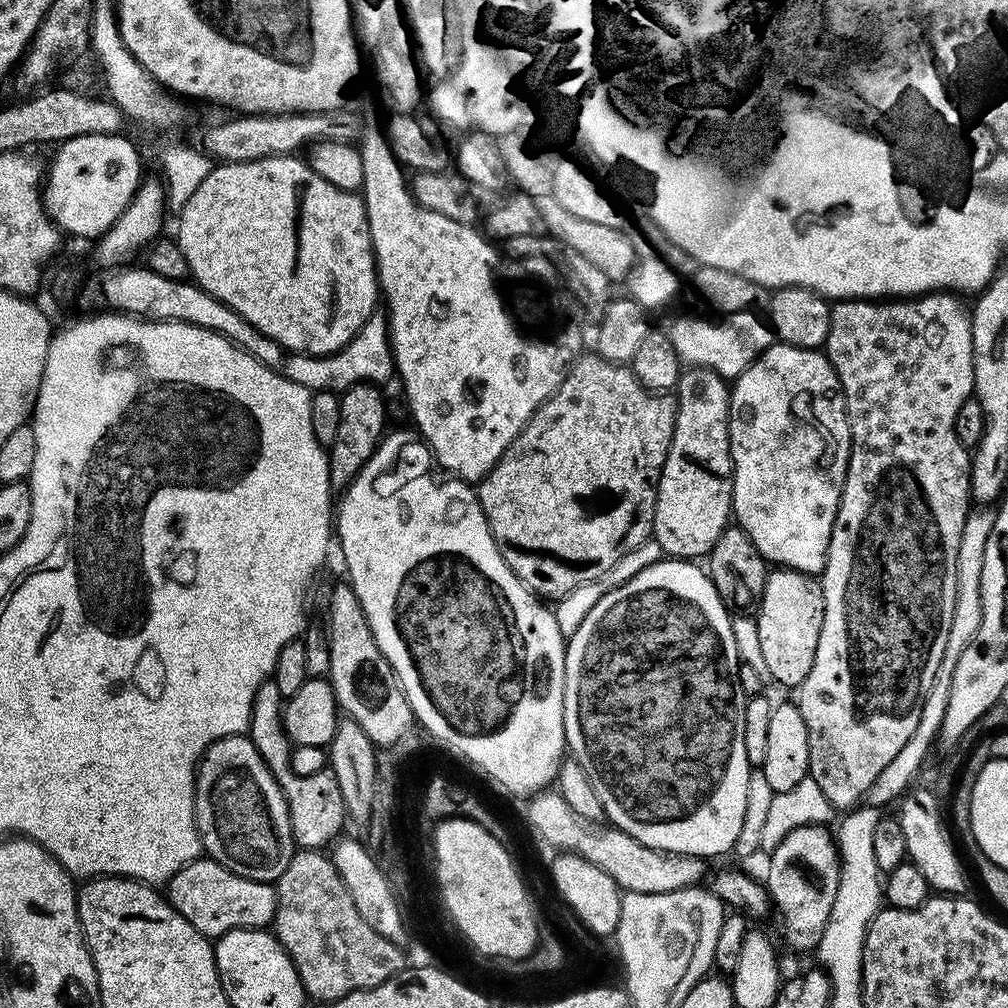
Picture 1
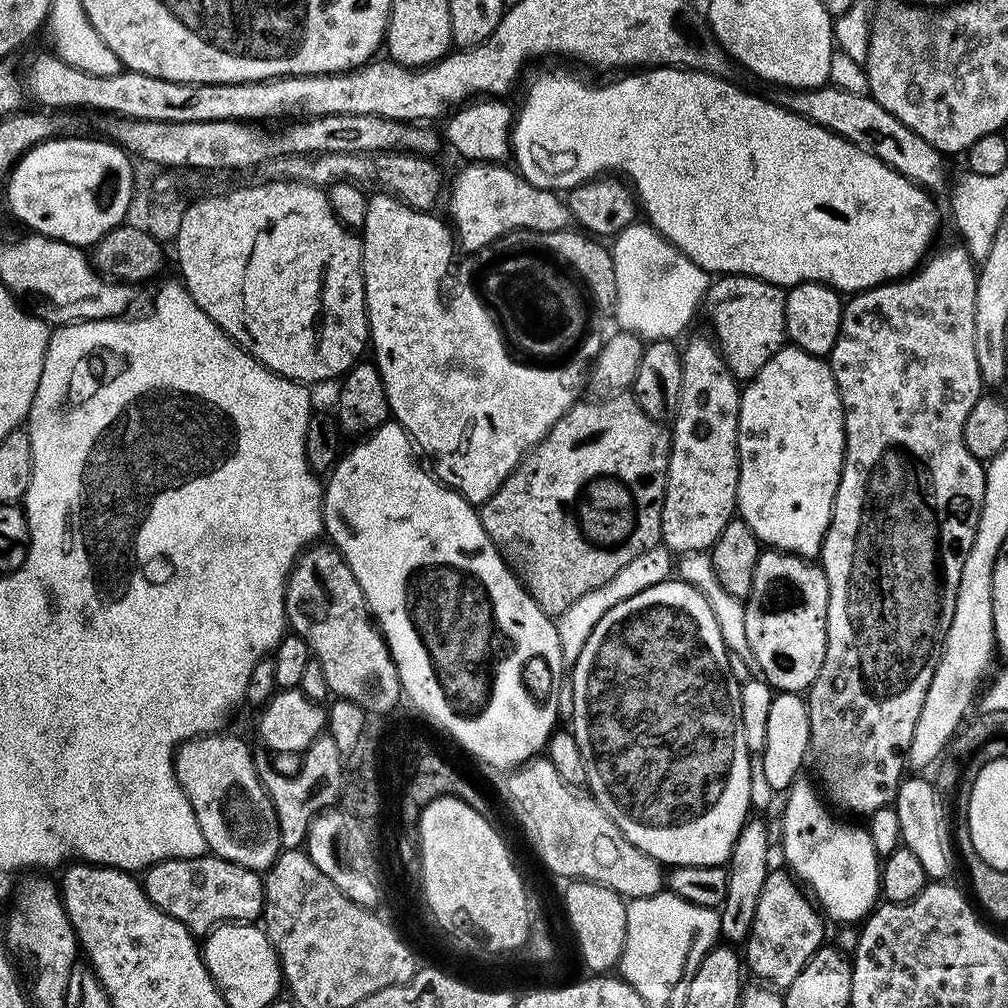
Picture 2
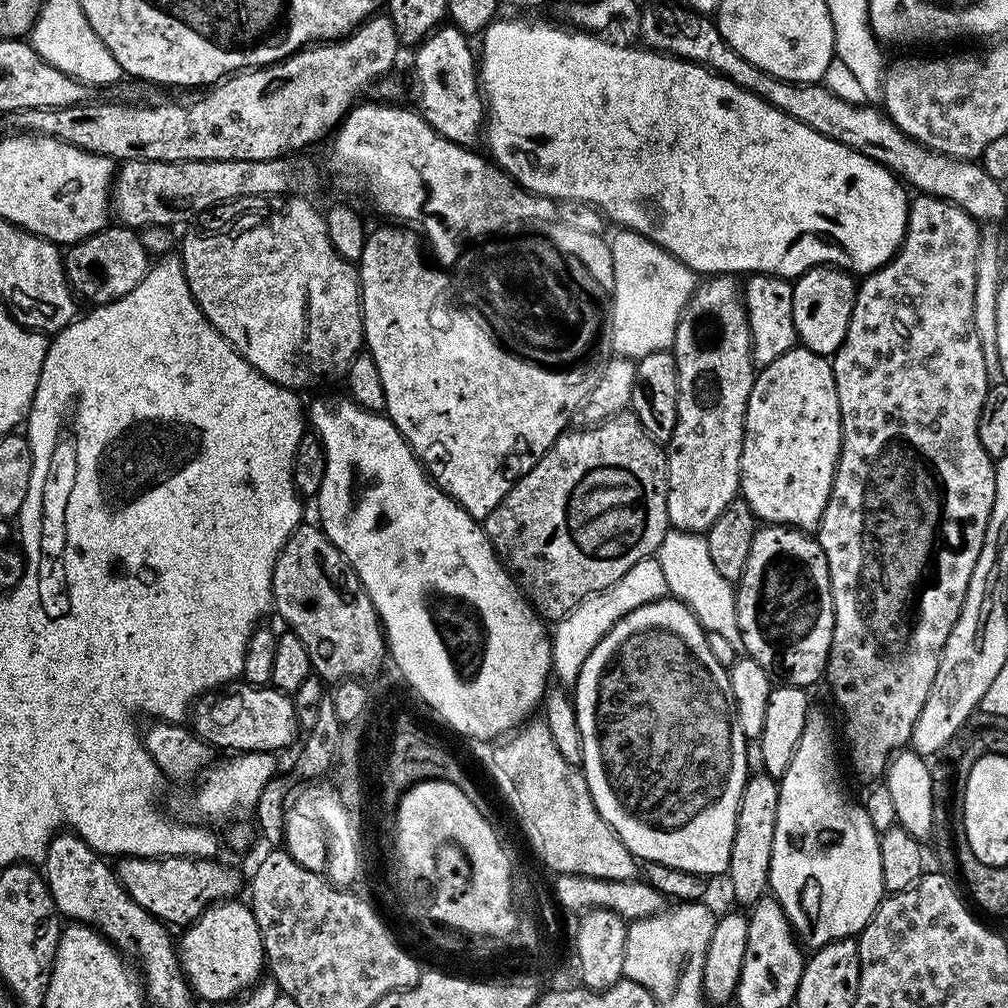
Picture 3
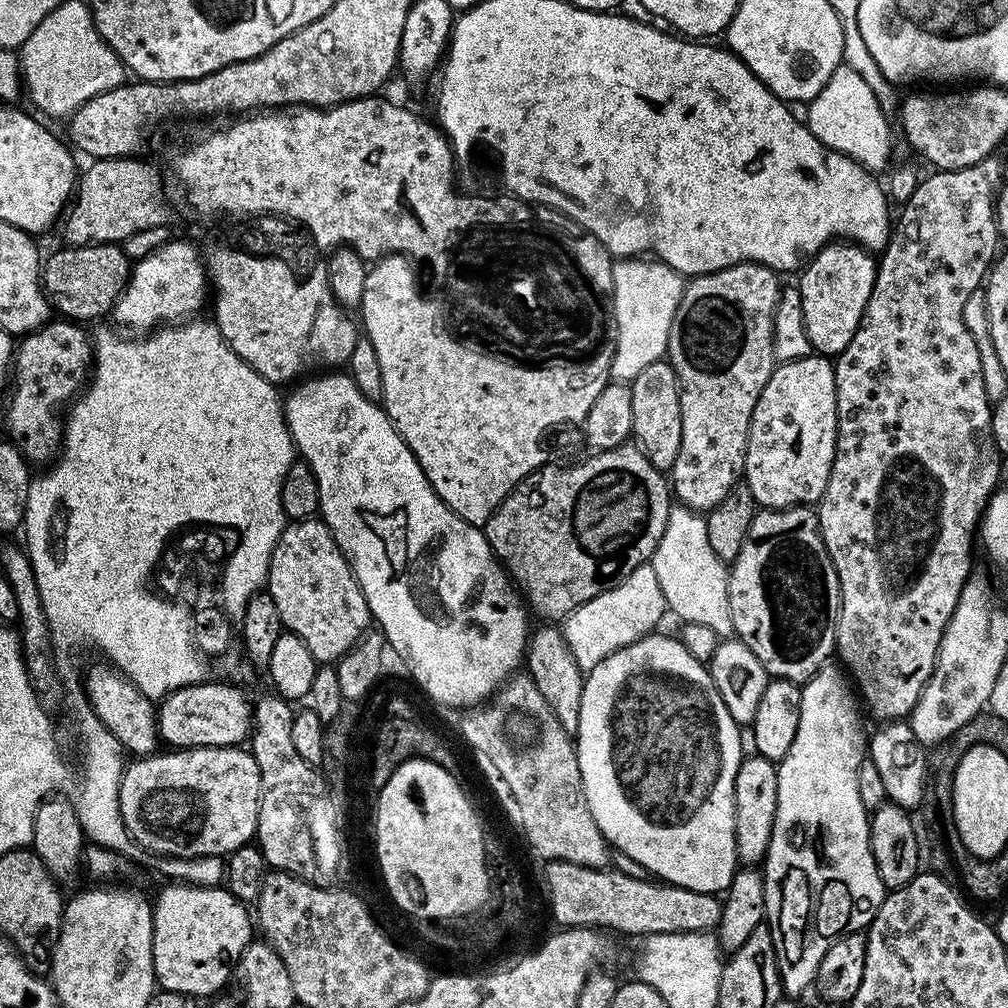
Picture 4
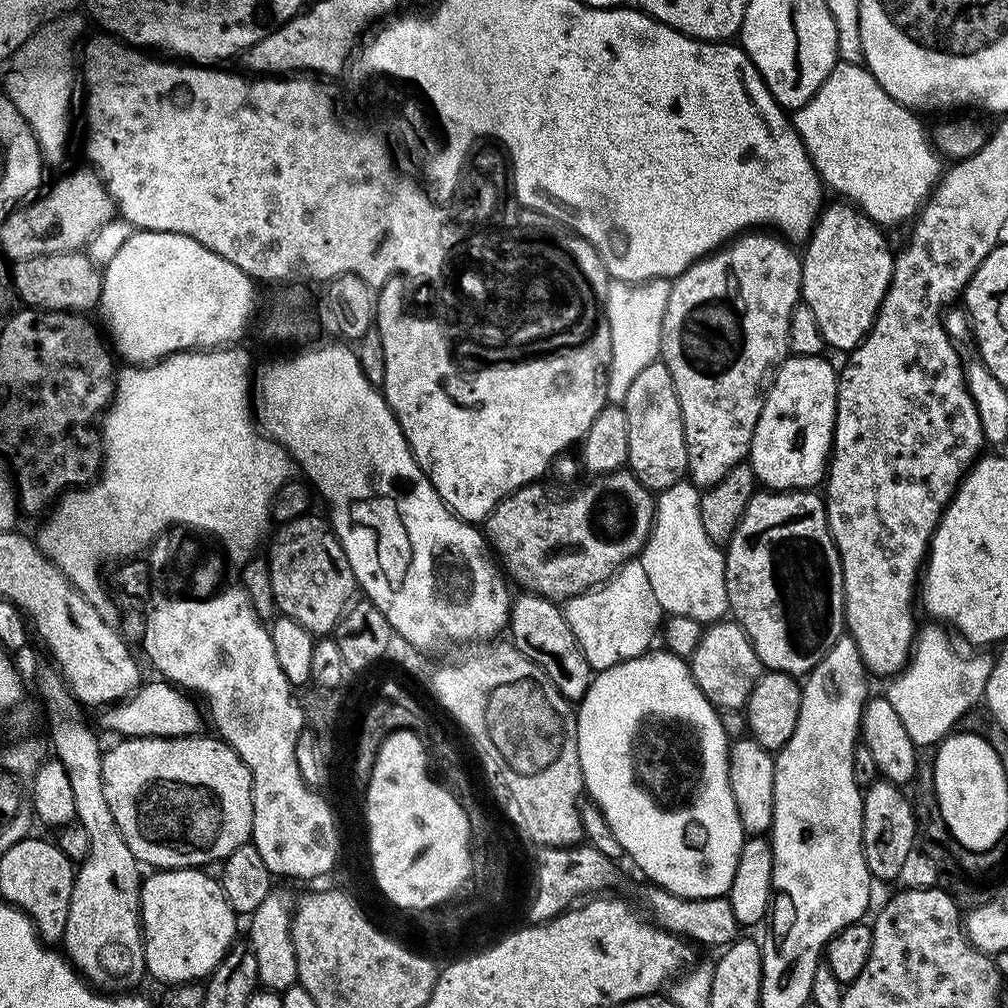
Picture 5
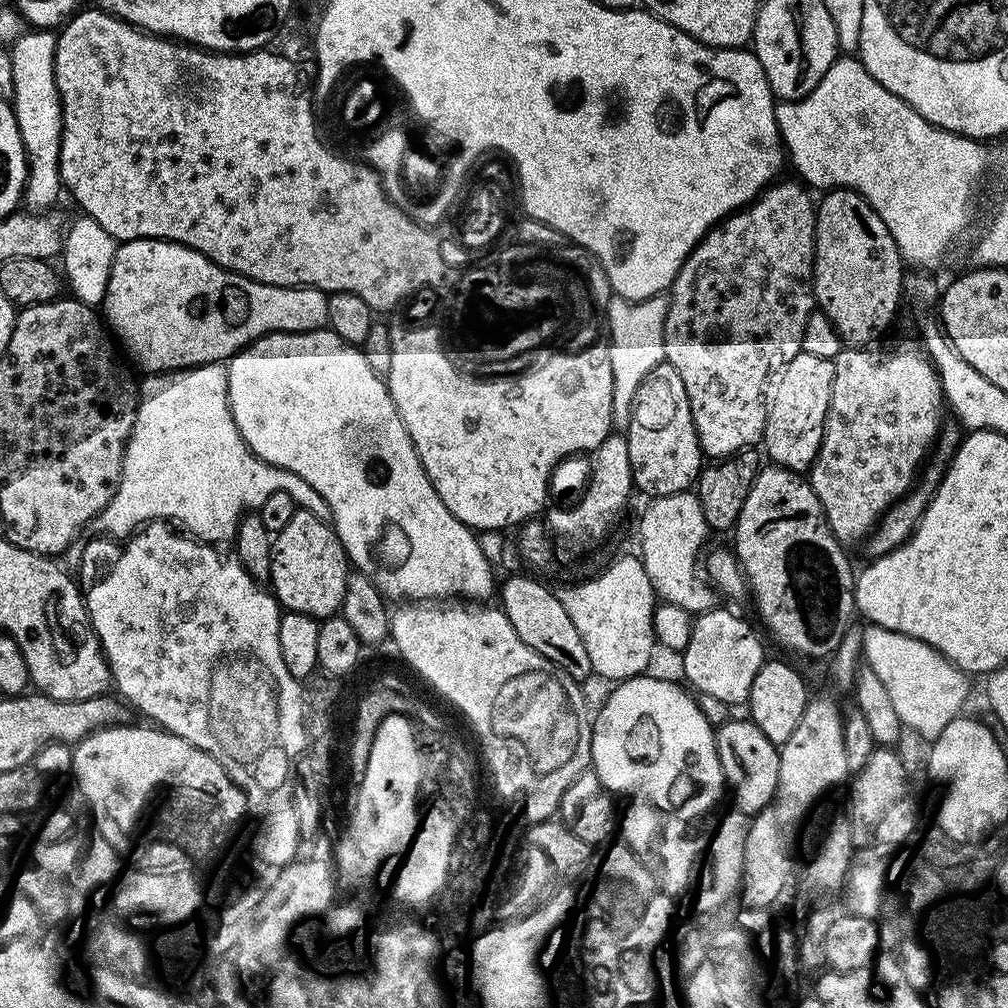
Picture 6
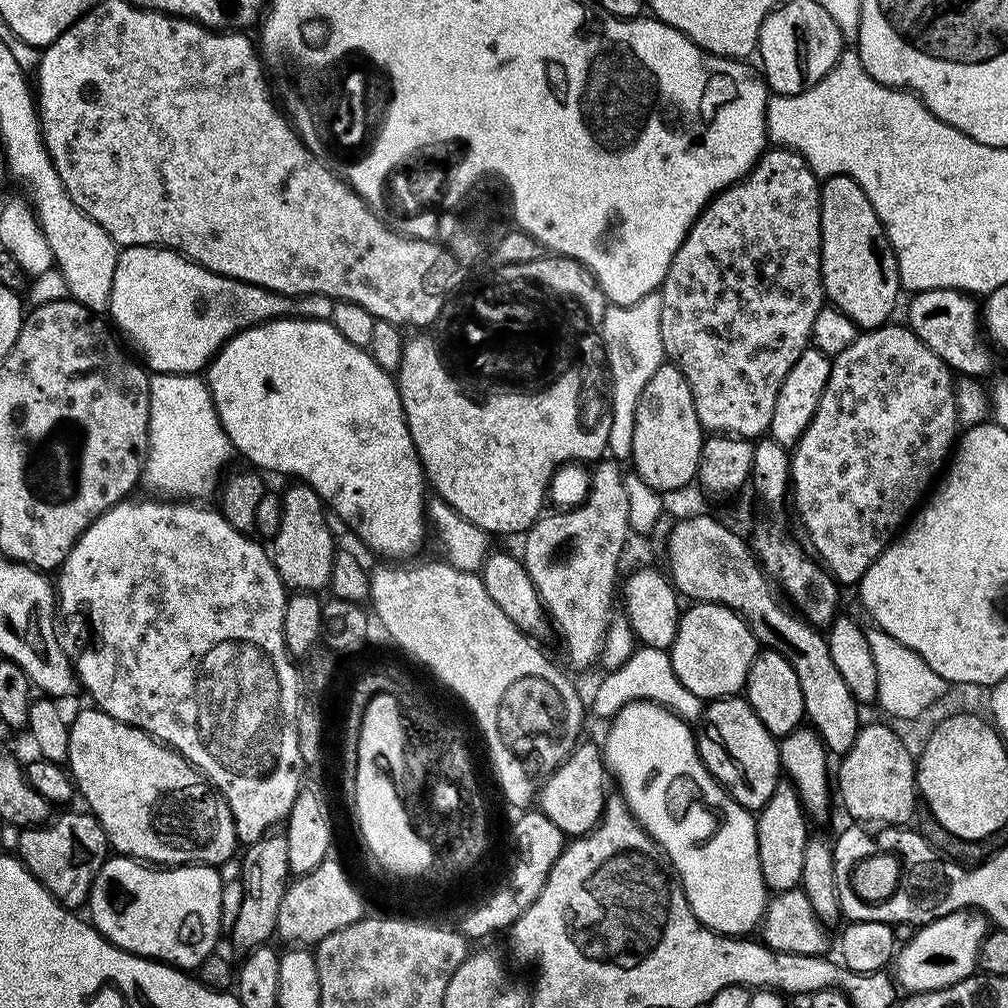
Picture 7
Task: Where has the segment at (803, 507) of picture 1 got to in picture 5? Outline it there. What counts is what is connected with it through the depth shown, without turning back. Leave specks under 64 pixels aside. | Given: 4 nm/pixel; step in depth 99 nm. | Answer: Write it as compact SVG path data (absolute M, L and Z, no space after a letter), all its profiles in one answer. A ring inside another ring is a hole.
M789 355L768 385L762 414L758 414L758 426L754 426L746 457L756 475L757 485L765 489L798 492L825 483L836 425L838 372L824 359L823 355Z

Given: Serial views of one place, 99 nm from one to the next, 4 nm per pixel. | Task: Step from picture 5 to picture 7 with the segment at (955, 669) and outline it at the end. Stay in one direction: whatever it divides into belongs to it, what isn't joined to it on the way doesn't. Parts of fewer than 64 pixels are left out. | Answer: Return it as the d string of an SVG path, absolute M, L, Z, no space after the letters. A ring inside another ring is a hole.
M868 626L864 628L866 642L870 642L870 654L874 654L874 666L878 666L878 694L876 700L886 711L889 717L914 718L922 714L924 710L936 699L942 698L946 682L914 650L902 646L890 634L883 632L881 628Z

